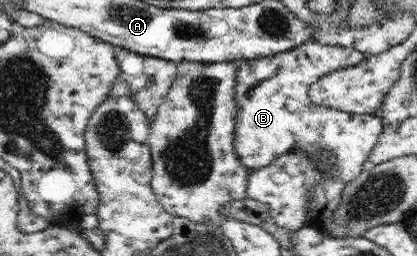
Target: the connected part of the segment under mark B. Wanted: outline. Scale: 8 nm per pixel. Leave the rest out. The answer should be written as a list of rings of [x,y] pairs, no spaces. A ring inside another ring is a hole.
[[[308,41],[291,51],[274,56],[238,59],[235,100],[238,106],[236,116],[234,150],[241,165],[249,170],[258,169],[275,158],[294,151],[305,151],[313,157],[318,168],[323,168],[326,177],[312,190],[307,227],[324,228],[326,234],[345,238],[345,227],[333,221],[345,184],[357,178],[363,170],[363,162],[369,159],[383,122],[375,114],[350,114],[328,106],[317,106],[309,98],[310,87],[324,75],[340,69],[356,66],[365,55],[343,46],[321,45]],[[335,156],[335,164],[323,163],[322,157]]]

